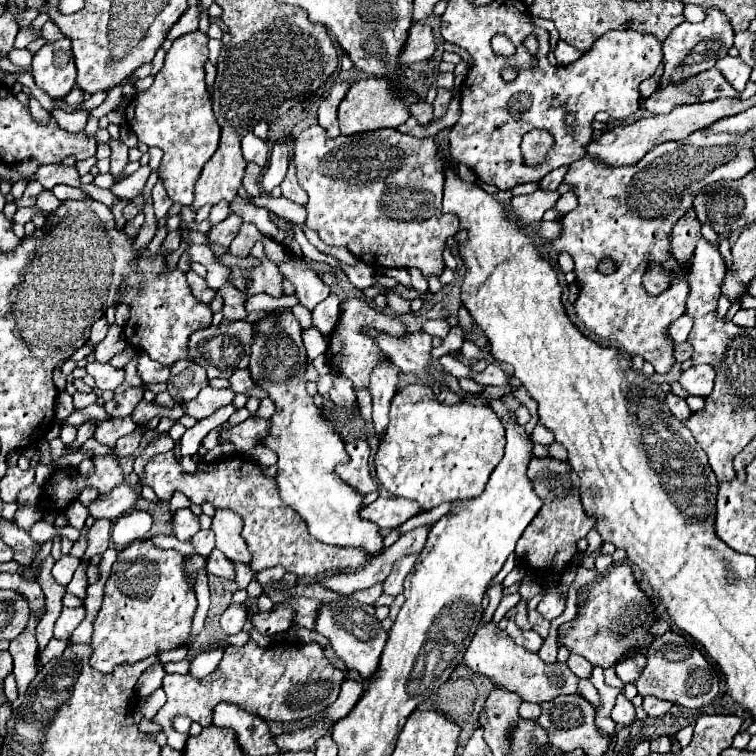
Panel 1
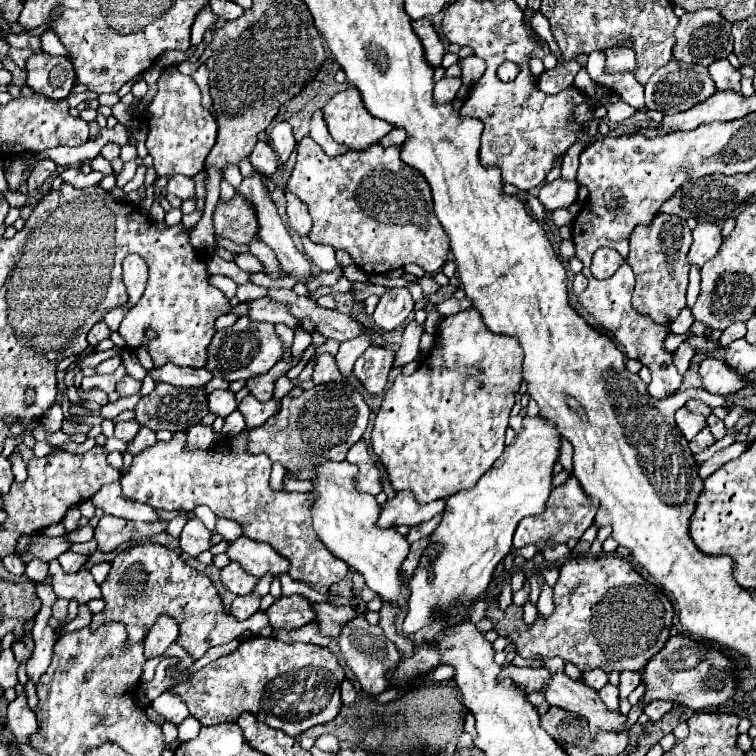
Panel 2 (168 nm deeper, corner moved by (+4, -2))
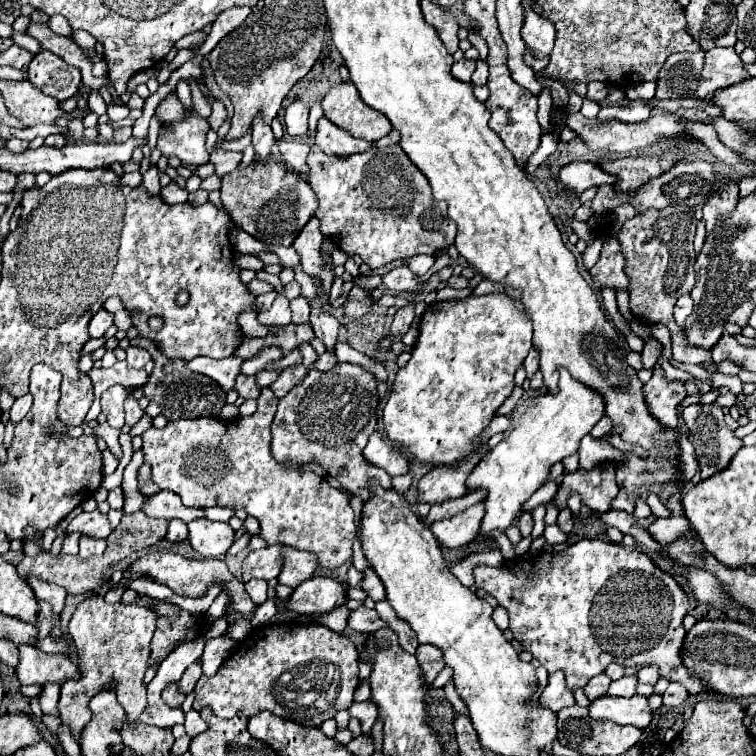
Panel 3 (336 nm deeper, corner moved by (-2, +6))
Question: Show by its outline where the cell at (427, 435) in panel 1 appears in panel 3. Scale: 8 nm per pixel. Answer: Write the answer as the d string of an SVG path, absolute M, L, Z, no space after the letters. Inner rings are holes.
M488 294L488 296L468 296L462 300L446 300L446 302L434 302L430 304L432 308L426 308L424 316L422 316L422 324L420 324L420 338L414 344L412 350L412 358L410 362L398 370L396 380L392 384L388 402L384 406L384 414L382 414L382 422L384 422L384 430L386 436L390 440L396 440L396 444L410 454L412 460L418 460L422 464L430 464L430 466L458 466L464 458L474 456L478 452L478 446L474 446L474 442L478 440L478 436L486 430L486 426L492 422L492 418L496 416L496 410L506 402L506 398L512 394L514 390L514 374L516 370L524 364L524 358L528 356L530 348L532 348L532 324L528 320L528 316L522 312L522 306L518 300L506 296L506 294Z

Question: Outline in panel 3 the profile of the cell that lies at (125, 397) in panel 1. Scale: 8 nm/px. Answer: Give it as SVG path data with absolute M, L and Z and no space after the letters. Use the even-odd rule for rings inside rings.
M130 346L130 348L126 350L126 354L128 354L126 362L128 362L128 366L130 366L130 368L136 368L136 370L140 370L140 368L144 368L144 366L150 362L150 354L148 354L144 348Z

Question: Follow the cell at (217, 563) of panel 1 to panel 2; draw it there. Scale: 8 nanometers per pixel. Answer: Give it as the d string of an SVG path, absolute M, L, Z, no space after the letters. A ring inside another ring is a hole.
M230 562L224 570L222 570L222 582L228 586L230 592L234 592L236 596L244 596L244 594L252 594L258 578L254 578L252 574L244 572L244 568L240 568L240 564Z

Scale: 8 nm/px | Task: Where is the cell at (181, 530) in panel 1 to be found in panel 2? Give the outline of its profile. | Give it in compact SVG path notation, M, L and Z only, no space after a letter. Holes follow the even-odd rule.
M192 518L186 522L182 536L180 536L180 548L182 548L182 552L190 554L192 558L196 558L198 554L212 548L210 532L206 530L206 526L198 518Z

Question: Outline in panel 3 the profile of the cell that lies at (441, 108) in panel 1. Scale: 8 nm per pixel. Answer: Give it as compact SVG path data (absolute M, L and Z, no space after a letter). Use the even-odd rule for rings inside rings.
M460 60L452 64L452 76L460 82L470 82L472 72L474 72L474 60Z

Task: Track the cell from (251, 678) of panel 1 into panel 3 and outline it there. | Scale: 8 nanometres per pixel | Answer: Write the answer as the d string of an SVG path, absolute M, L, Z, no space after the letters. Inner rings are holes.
M264 624L254 628L246 642L238 644L238 648L232 652L232 656L228 656L228 660L224 660L214 676L200 676L194 688L192 708L198 712L202 708L212 708L212 712L220 718L232 718L240 712L250 718L260 710L268 710L304 726L320 726L324 720L334 718L336 712L350 708L354 686L358 684L358 652L348 638L314 624Z

